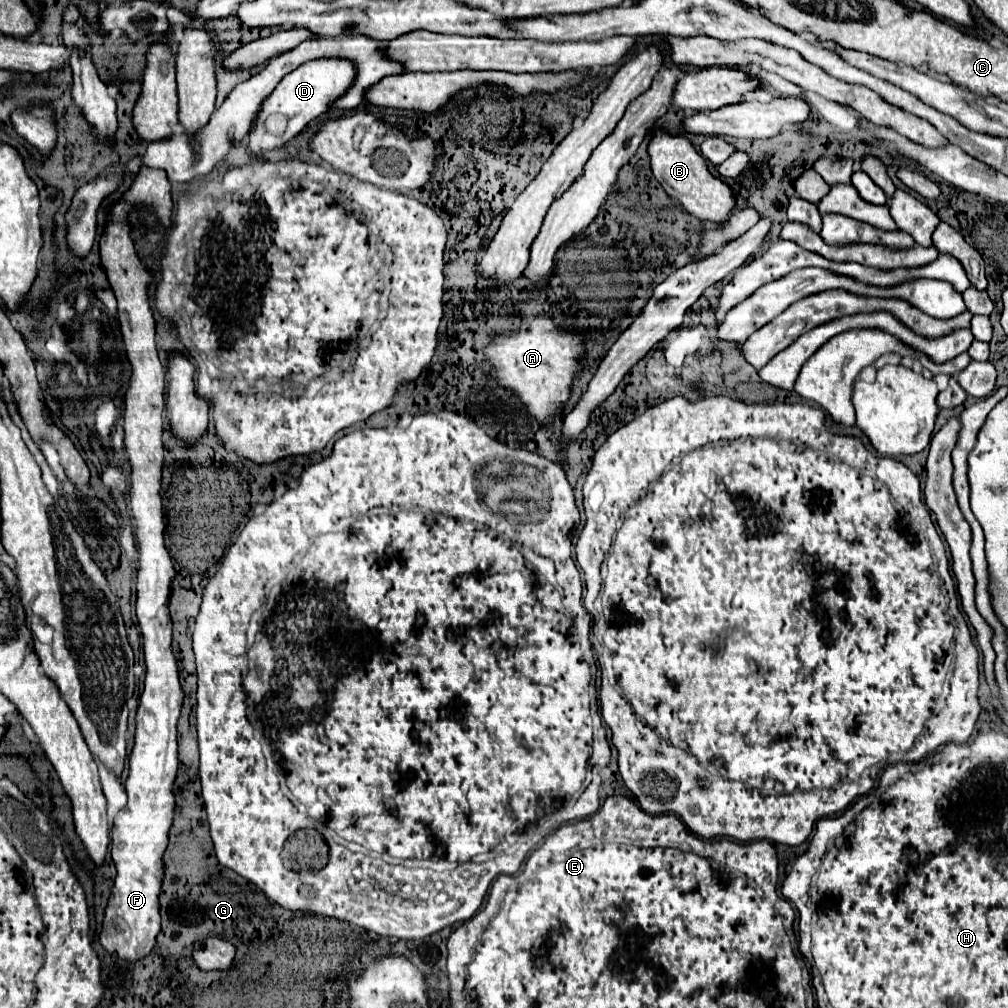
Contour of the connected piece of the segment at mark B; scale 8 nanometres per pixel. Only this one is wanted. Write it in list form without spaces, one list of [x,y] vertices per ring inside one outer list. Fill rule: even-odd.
[[[656,133],[650,147],[650,161],[654,169],[654,177],[664,187],[664,191],[674,197],[690,215],[698,217],[700,221],[712,221],[712,223],[726,223],[732,215],[732,209],[736,205],[734,191],[716,175],[708,171],[708,165],[704,157],[692,147],[688,139],[682,137],[670,137],[666,133]]]

